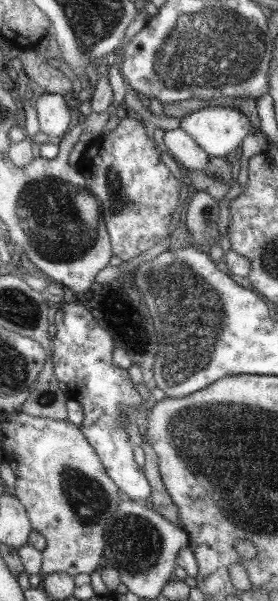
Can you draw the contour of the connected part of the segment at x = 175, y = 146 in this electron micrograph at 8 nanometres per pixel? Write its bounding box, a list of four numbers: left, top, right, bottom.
[162,128,209,171]

